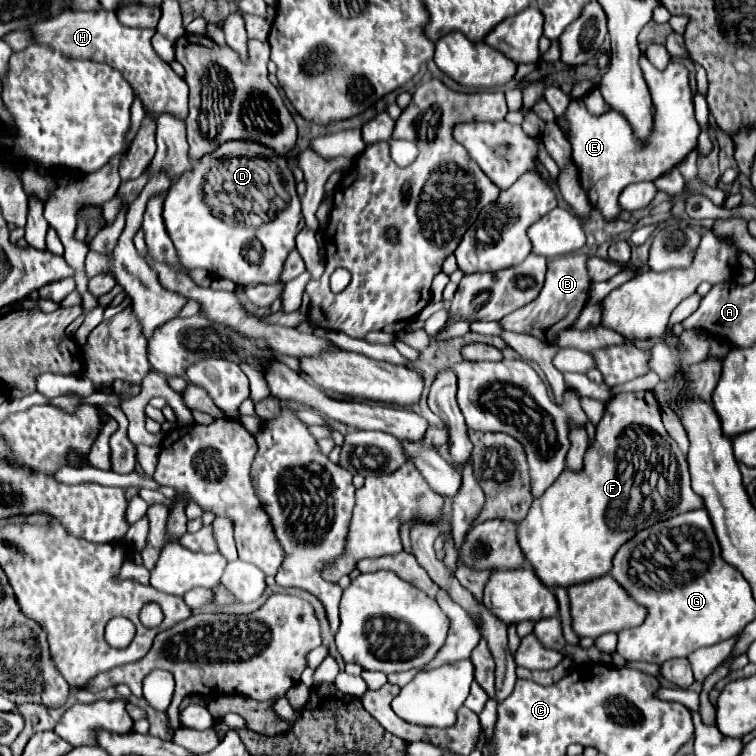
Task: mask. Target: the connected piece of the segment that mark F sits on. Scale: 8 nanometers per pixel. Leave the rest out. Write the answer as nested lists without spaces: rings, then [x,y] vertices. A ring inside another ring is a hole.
[[[618,394],[618,396],[614,396],[614,398],[608,402],[606,412],[604,412],[604,418],[602,418],[602,420],[598,422],[598,426],[596,426],[596,436],[594,436],[594,442],[588,446],[588,450],[586,450],[586,454],[584,454],[584,466],[582,466],[582,470],[574,472],[574,470],[570,470],[570,468],[564,468],[564,472],[560,474],[560,478],[558,478],[540,498],[536,498],[536,500],[532,502],[532,508],[530,508],[526,520],[522,520],[520,526],[518,526],[518,542],[522,544],[522,550],[524,550],[526,560],[534,566],[538,578],[540,578],[546,586],[550,586],[550,588],[554,588],[554,586],[564,586],[564,588],[568,588],[568,586],[572,586],[572,584],[586,582],[586,580],[592,580],[592,578],[598,578],[598,576],[608,574],[610,568],[612,568],[612,560],[614,560],[618,548],[620,548],[622,544],[626,544],[626,542],[628,542],[634,534],[638,534],[640,530],[644,530],[644,528],[648,528],[648,526],[652,526],[652,524],[656,524],[656,522],[668,520],[668,518],[672,518],[672,516],[678,516],[678,514],[682,514],[682,512],[690,512],[690,510],[698,510],[698,508],[702,508],[702,498],[700,498],[698,494],[694,494],[692,488],[690,488],[690,472],[688,472],[686,456],[680,452],[678,444],[676,444],[676,442],[670,438],[670,434],[666,432],[666,428],[664,428],[664,424],[662,424],[662,416],[660,416],[658,404],[656,404],[656,402],[654,402],[654,404],[648,404],[648,402],[646,402],[644,398],[640,398],[638,394]]]

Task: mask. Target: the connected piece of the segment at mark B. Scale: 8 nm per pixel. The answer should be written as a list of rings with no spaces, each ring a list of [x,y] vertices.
[[[566,254],[566,256],[550,260],[548,272],[546,272],[546,284],[544,284],[542,292],[538,294],[538,298],[526,306],[518,308],[516,312],[504,316],[502,320],[498,320],[502,330],[530,334],[546,344],[552,344],[560,330],[572,328],[576,324],[576,320],[580,318],[580,312],[588,300],[590,278],[588,278],[586,260],[588,260],[586,254]]]

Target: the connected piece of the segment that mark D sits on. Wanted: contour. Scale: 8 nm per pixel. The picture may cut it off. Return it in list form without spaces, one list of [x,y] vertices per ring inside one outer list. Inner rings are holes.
[[[228,140],[216,148],[216,152],[202,156],[198,164],[184,172],[166,192],[162,218],[178,260],[186,270],[202,268],[238,286],[254,282],[276,284],[286,256],[296,248],[294,238],[304,228],[300,196],[296,194],[288,156],[280,156],[272,148],[250,140]]]

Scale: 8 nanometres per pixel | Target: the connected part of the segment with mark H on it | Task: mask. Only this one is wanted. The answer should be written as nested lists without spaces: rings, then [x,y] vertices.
[[[86,10],[86,12],[62,12],[58,18],[46,20],[46,22],[38,22],[34,26],[30,26],[36,42],[38,44],[46,44],[58,52],[62,52],[64,56],[70,58],[84,58],[84,60],[94,60],[94,62],[106,62],[112,68],[118,68],[124,76],[126,82],[130,82],[130,86],[134,88],[134,94],[142,98],[144,102],[144,110],[148,114],[152,114],[154,118],[158,118],[158,112],[174,112],[174,116],[182,116],[182,120],[186,118],[186,108],[188,108],[188,88],[186,82],[176,76],[176,72],[170,68],[168,62],[164,62],[156,50],[152,48],[152,36],[156,34],[156,30],[148,30],[148,28],[126,28],[118,22],[114,12],[108,10]]]

